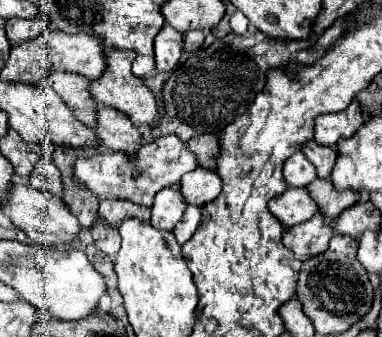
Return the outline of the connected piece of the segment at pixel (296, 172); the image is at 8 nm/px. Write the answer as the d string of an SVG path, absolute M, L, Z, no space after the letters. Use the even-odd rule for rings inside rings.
M296 152L284 162L284 180L288 186L308 186L316 178L316 168L304 160L302 152Z

